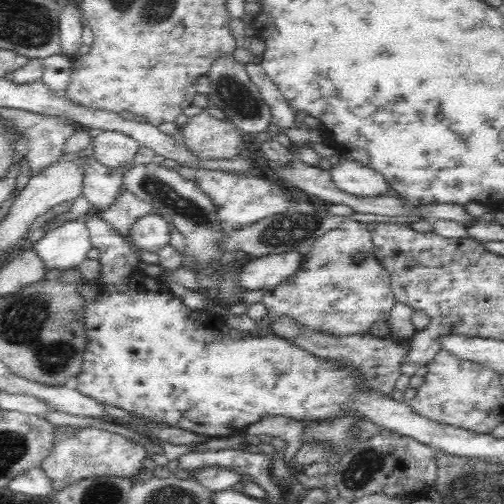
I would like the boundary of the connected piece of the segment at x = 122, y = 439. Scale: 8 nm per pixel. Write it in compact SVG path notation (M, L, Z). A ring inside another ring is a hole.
M88 426L80 429L75 435L58 439L53 444L50 454L42 461L41 467L53 482L55 492L58 492L70 482L88 476L135 476L144 466L148 455L146 446L138 441L133 441L125 435Z

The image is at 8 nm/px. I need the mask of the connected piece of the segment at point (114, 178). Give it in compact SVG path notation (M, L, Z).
M82 156L74 161L82 169L81 196L87 198L92 210L98 208L98 213L106 210L114 202L123 182L120 169L112 171L93 156Z

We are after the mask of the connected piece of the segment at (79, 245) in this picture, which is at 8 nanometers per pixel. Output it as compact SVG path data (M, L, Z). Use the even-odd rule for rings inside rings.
M72 220L49 229L32 247L47 269L76 269L92 245L85 223Z

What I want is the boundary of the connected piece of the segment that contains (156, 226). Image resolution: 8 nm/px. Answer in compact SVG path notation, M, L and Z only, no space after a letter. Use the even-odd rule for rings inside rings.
M154 213L138 218L129 233L135 246L150 252L156 252L169 242L168 222Z

